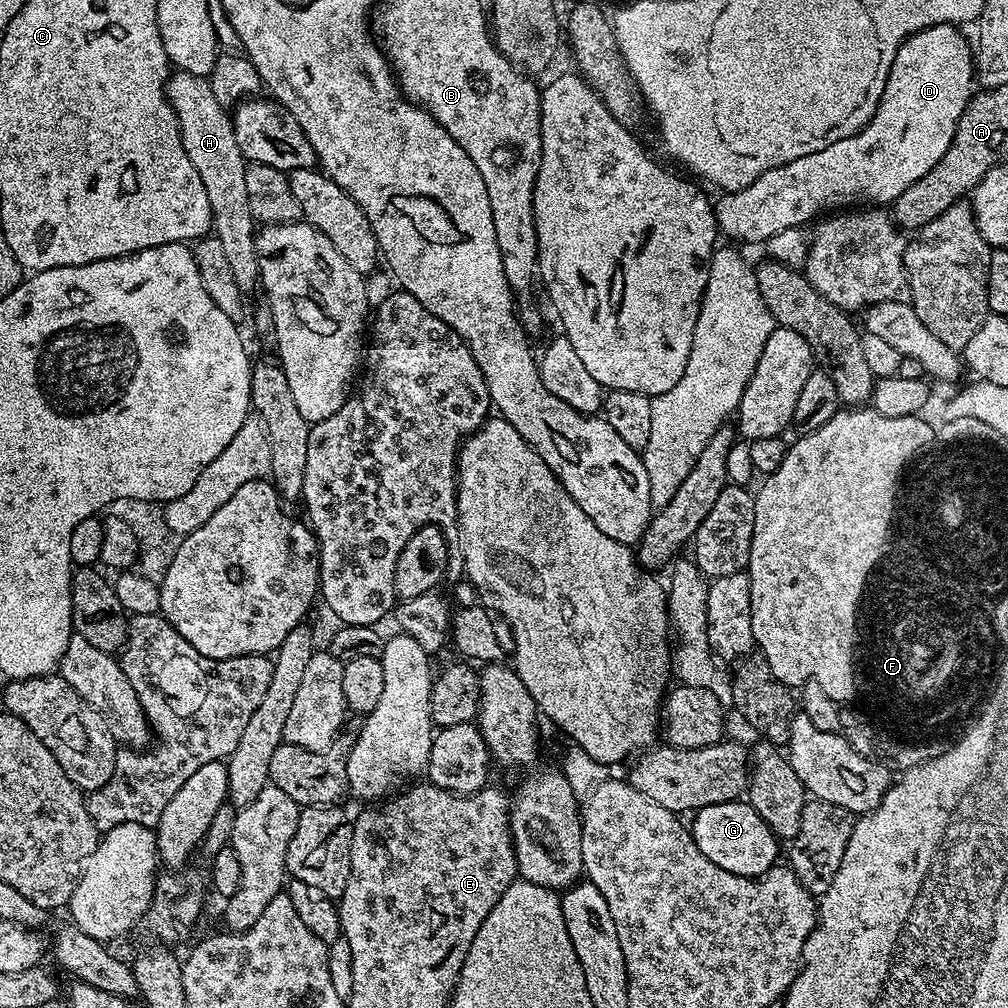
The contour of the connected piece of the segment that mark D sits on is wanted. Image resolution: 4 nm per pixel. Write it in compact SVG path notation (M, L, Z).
M936 24L907 37L890 66L884 96L868 125L858 134L842 138L842 142L834 142L834 146L826 146L826 150L818 150L814 154L794 158L794 162L786 162L774 170L766 170L766 174L750 182L748 188L721 195L721 200L717 199L714 204L717 229L732 240L763 245L774 238L774 234L807 225L807 220L815 221L829 210L868 206L873 202L880 206L891 205L902 194L902 190L926 178L926 174L930 174L930 170L942 162L942 154L950 150L958 118L962 118L974 95L974 48L971 43L968 45L964 41L960 32L963 31L957 25Z

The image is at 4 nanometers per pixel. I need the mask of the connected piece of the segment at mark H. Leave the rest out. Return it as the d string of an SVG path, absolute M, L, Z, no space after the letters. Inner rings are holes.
M173 71L164 85L164 93L168 95L170 106L178 118L178 126L182 134L182 146L186 146L186 158L194 165L194 170L205 187L207 202L212 214L213 235L223 247L223 253L234 276L234 282L243 294L249 294L259 285L260 271L258 270L256 252L256 221L250 212L250 202L247 201L246 161L242 150L238 150L238 138L234 138L232 118L229 109L222 107L218 98L214 98L211 79L195 76L194 74Z

